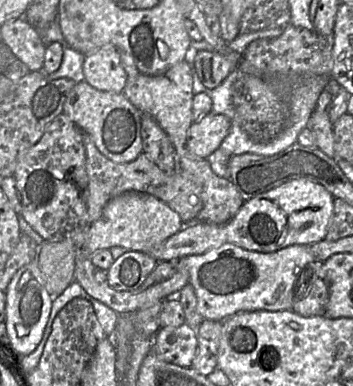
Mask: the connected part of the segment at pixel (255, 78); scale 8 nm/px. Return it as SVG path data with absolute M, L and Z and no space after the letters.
M292 24L275 38L256 39L248 44L238 65L239 77L233 85L233 104L243 130L253 141L270 143L293 122L293 116L310 114L311 117L320 94L327 88L331 79L333 45L333 33L322 35L316 30Z

